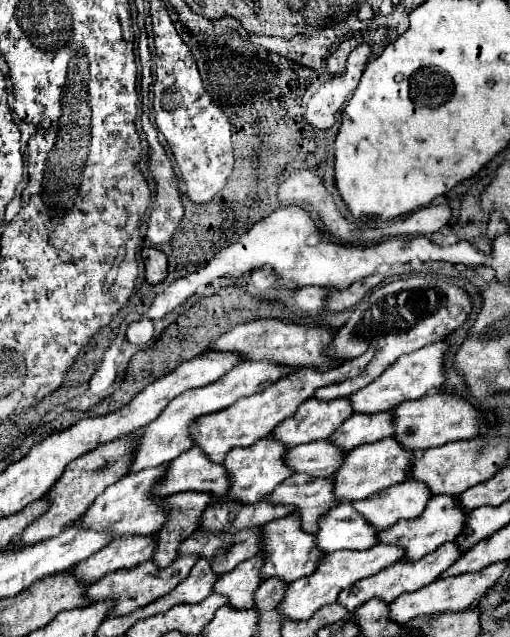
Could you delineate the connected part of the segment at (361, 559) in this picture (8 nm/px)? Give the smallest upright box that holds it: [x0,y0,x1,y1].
[277,545,403,621]

